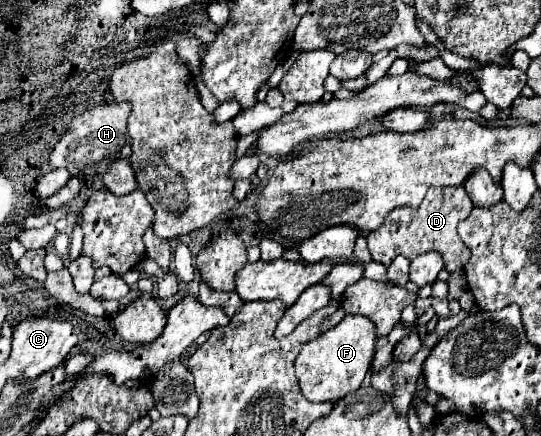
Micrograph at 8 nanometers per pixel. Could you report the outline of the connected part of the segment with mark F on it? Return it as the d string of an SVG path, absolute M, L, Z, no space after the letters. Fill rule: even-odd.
M345 315L345 319L333 329L319 335L315 341L309 341L295 359L295 373L301 393L309 401L339 401L347 393L357 391L371 371L375 339L375 325L371 325L367 317Z

